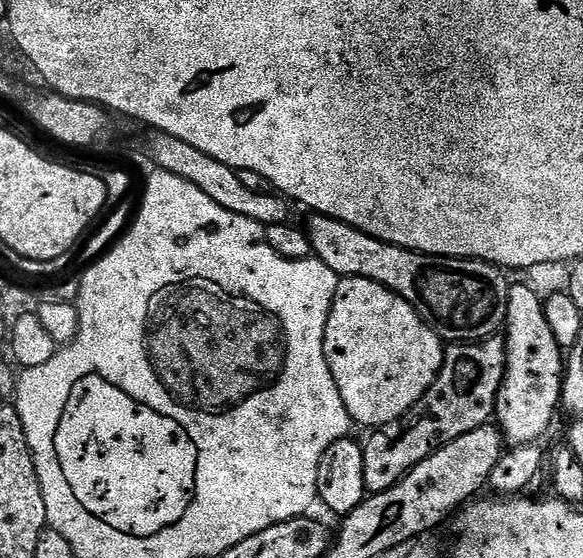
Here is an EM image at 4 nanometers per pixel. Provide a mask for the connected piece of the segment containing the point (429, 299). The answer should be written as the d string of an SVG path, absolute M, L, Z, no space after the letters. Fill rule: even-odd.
M316 212L308 215L309 223L303 229L309 235L313 254L320 262L327 264L331 272L341 278L366 278L394 290L403 300L417 309L417 314L432 324L438 338L449 344L459 342L480 342L482 338L494 337L504 327L507 316L510 279L505 279L506 271L491 262L479 262L476 258L439 258L435 254L421 254L390 242L379 240L346 222L335 220L326 214Z

